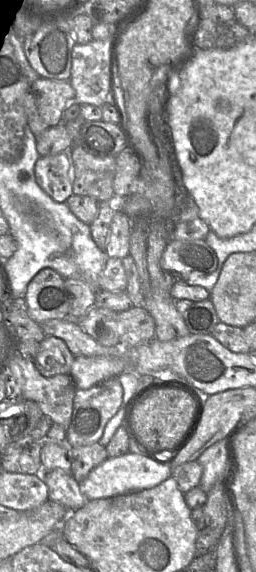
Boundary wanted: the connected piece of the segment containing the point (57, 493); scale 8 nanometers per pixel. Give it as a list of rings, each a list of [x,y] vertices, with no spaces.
[[[43,469],[38,470],[36,475],[47,485],[49,500],[65,506],[70,511],[83,507],[88,501],[80,490],[80,483],[71,472]]]

